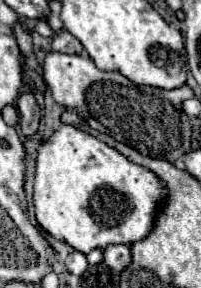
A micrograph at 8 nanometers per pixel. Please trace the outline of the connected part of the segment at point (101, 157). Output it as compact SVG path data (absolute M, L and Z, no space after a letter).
M61 125L59 131L53 133L51 141L43 143L37 151L37 167L35 167L35 191L33 191L33 207L39 227L75 247L81 253L89 253L95 247L105 247L111 243L131 245L143 239L157 215L159 205L165 201L167 189L165 185L145 167L131 163L117 149L105 145L89 133L83 133L71 125Z

